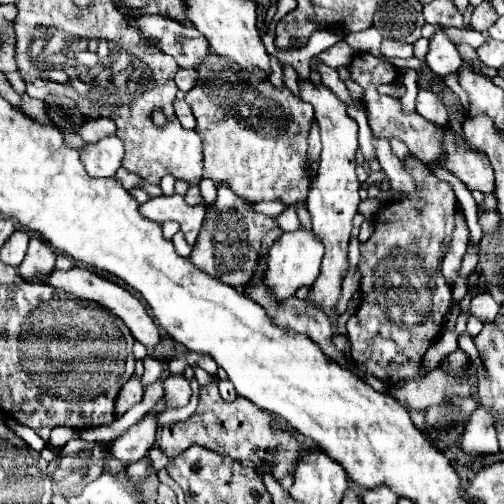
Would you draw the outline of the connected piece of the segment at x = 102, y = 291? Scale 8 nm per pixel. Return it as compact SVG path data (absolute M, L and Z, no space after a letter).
M74 266L74 268L68 270L68 272L54 270L54 272L48 276L46 284L54 286L54 288L58 288L58 290L70 292L70 294L74 294L74 296L78 296L78 298L92 300L92 302L98 302L98 304L110 308L112 312L116 312L116 316L120 316L120 318L124 320L124 324L130 328L132 336L134 336L140 344L144 344L148 350L152 350L152 348L160 342L160 338L162 338L160 328L154 324L154 320L148 316L148 312L146 312L146 308L142 306L142 302L140 302L130 290L126 290L126 288L122 288L122 286L118 286L118 284L114 284L114 282L110 282L110 280L106 280L106 278L102 278L102 276L98 276L98 274L90 272L90 270L86 270L86 268Z

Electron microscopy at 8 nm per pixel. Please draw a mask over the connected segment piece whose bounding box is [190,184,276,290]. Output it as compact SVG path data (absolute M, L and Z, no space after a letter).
M218 186L218 198L214 204L208 206L208 216L204 220L204 228L200 232L200 240L196 242L190 262L200 268L202 272L210 274L212 278L222 280L224 284L242 290L258 264L258 252L260 252L260 240L250 242L248 240L248 232L268 232L276 228L276 220L266 216L266 214L258 214L254 212L252 204L246 200L240 200L238 196L232 196L230 188Z

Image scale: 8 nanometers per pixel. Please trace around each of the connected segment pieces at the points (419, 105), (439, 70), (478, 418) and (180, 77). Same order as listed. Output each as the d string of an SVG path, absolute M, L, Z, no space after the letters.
M420 88L418 98L416 98L416 112L420 116L424 116L426 120L438 124L438 126L446 126L448 124L448 112L446 106L442 104L440 96L432 90Z
M444 30L436 32L430 40L430 50L426 54L426 64L438 76L446 76L450 72L458 72L462 66L462 56L456 46L444 36Z
M480 408L472 414L472 420L466 424L460 446L470 458L498 454L498 438L496 430L492 428L492 412Z
M180 68L176 72L176 86L182 92L188 92L188 88L192 88L192 84L196 84L198 80L198 72L194 68Z

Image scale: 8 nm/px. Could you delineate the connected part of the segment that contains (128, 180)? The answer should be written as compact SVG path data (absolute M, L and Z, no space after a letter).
M120 168L116 172L116 180L120 180L120 184L126 190L134 190L134 188L140 188L142 186L142 178L136 176L136 174L132 174L132 172L128 172L128 170L124 170L124 168Z

